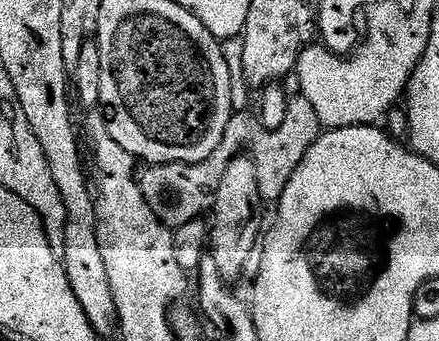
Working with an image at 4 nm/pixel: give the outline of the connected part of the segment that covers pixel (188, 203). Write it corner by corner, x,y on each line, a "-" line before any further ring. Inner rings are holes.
302,96
290,99
285,120
276,131
267,131
254,113
232,113
229,128
225,128
225,136
213,156
200,162
161,162
148,165
139,182
139,190
143,193
140,194
141,201
149,206
159,222
170,228
203,218
212,209
225,170
232,160
246,152
255,162
257,184
261,188
264,203
277,204
289,180
293,180
301,160
305,160
309,148
313,148
320,133
317,111

